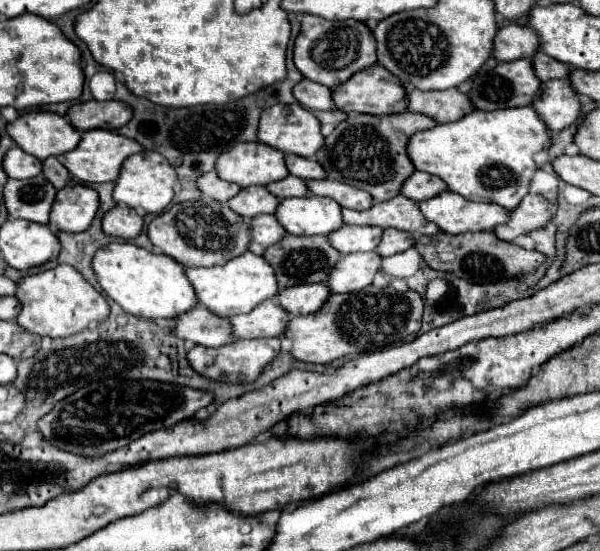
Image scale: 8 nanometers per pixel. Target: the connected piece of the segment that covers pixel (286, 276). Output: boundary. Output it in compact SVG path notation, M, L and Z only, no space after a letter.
M284 235L284 239L270 245L262 257L274 267L278 285L292 287L292 285L300 285L300 283L320 283L320 281L326 283L328 273L332 271L340 253L334 251L334 247L330 247L330 243L328 243L328 237L322 237L322 235L320 237Z

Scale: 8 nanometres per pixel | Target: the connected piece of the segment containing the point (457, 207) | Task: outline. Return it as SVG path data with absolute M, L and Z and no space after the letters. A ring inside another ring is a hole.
M442 191L440 195L420 201L424 217L440 227L440 231L458 235L466 231L492 231L492 227L506 223L510 211L494 203L474 203L458 193Z

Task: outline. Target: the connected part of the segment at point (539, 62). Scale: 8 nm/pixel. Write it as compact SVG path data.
M536 51L532 57L532 67L534 73L540 81L548 81L548 79L566 79L568 77L568 65L558 63L550 57L546 57L542 51Z

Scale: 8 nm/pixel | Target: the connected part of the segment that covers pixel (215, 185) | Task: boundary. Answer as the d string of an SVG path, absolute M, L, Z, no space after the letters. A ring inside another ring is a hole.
M214 171L202 175L196 183L196 187L202 191L203 197L210 197L210 199L216 199L216 201L230 201L238 191L240 187L234 185L234 183L226 183L222 179L218 179L218 175Z

